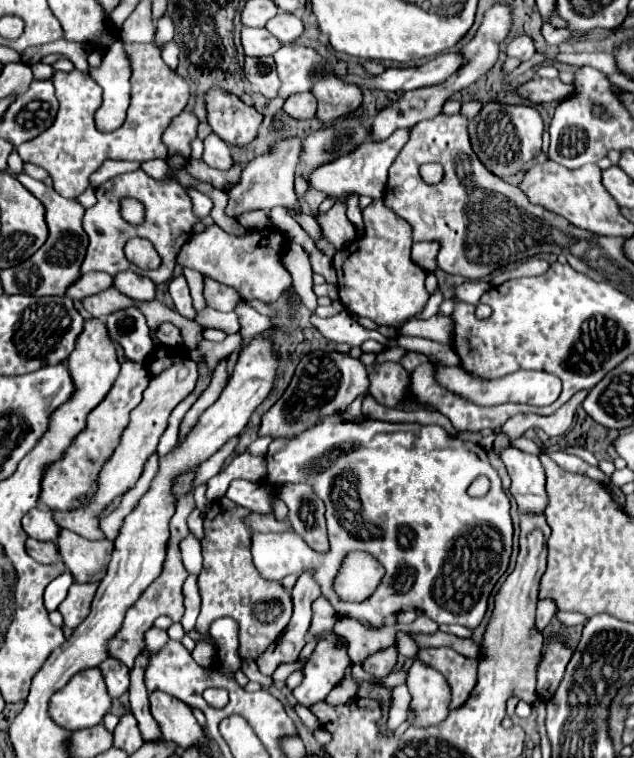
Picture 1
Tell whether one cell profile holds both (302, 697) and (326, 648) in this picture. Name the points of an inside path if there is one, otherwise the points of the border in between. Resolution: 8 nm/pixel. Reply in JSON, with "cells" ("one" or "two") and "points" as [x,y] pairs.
{"cells":"one","points":[[301,694],[317,676]]}

